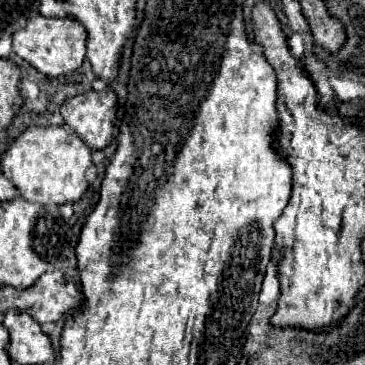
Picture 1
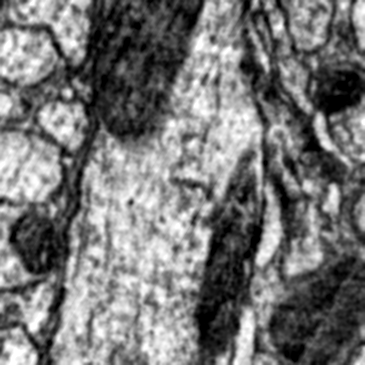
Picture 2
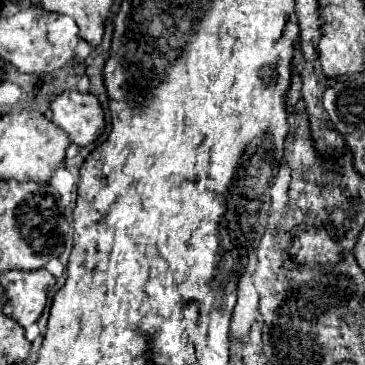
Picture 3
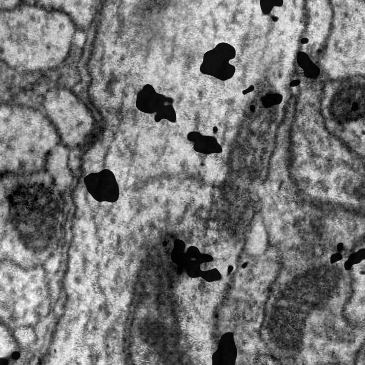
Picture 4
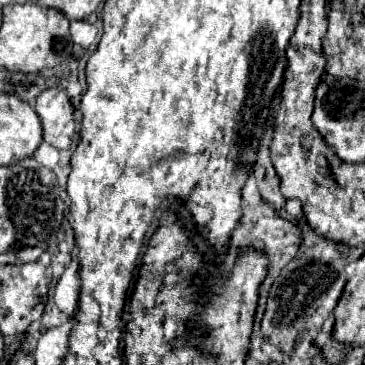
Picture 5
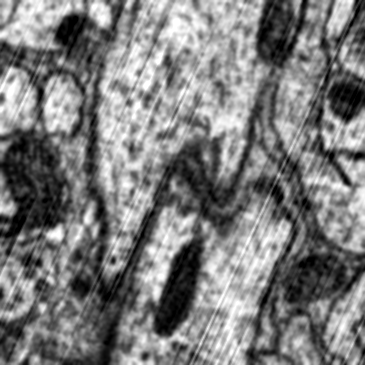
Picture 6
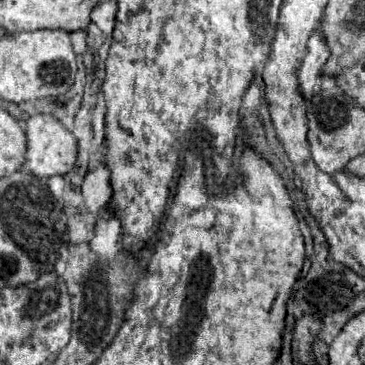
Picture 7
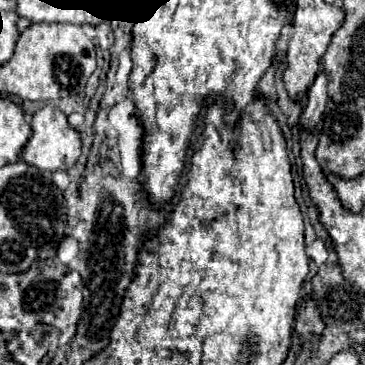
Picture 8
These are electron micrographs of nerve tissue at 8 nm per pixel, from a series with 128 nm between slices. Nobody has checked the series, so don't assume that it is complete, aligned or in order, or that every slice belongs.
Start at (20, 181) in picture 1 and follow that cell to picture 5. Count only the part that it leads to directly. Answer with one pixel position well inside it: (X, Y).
(0, 130)

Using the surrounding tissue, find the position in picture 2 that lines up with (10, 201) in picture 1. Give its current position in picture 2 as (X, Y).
(0, 215)

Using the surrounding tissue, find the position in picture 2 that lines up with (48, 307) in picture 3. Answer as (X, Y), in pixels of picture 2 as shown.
(47, 317)

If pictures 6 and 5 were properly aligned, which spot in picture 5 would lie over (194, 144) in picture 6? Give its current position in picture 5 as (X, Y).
(183, 153)

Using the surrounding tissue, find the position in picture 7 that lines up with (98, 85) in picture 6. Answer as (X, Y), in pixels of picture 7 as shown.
(92, 125)

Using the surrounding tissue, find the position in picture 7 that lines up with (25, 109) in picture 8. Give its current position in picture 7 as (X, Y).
(8, 113)

